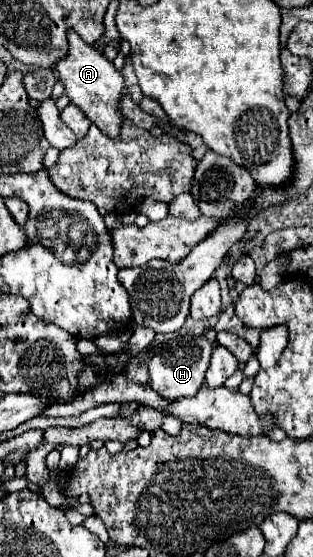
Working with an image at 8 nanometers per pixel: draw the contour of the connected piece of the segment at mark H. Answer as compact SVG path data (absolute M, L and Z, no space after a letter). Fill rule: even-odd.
M184 335L174 341L164 343L158 347L150 361L150 385L160 397L168 399L180 399L180 397L190 397L198 393L198 389L204 385L204 373L210 365L210 355L212 355L212 343L204 335Z

